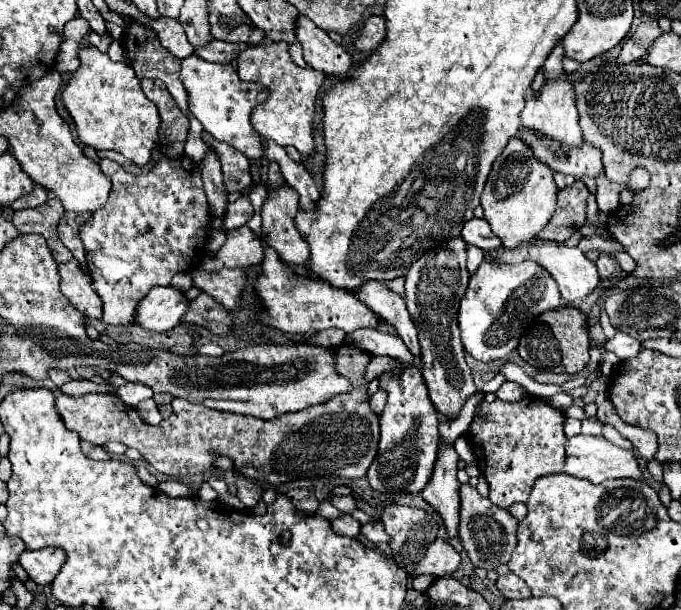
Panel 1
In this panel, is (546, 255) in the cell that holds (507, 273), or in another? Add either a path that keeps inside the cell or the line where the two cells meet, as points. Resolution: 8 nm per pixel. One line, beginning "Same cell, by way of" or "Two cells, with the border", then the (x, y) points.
Two cells, with the border (494, 261), (495, 263), (517, 264), (525, 259), (535, 260), (547, 270), (547, 273), (552, 275), (552, 278), (556, 279), (560, 293)

